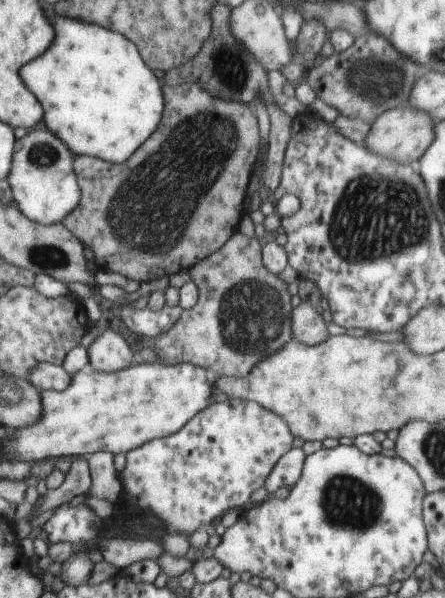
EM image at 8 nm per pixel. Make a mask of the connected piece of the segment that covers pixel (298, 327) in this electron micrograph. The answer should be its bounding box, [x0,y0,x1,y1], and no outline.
[290,302,330,346]

